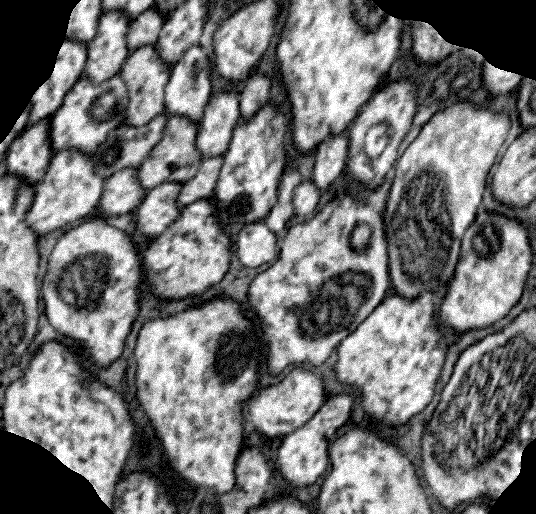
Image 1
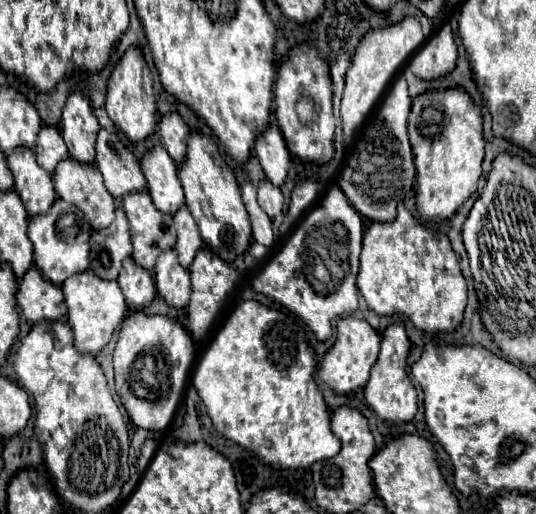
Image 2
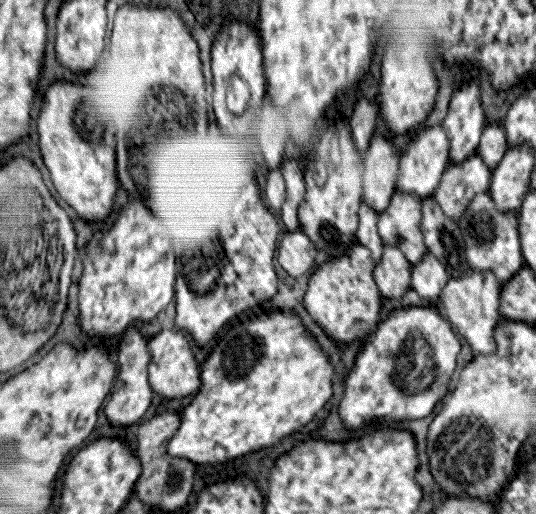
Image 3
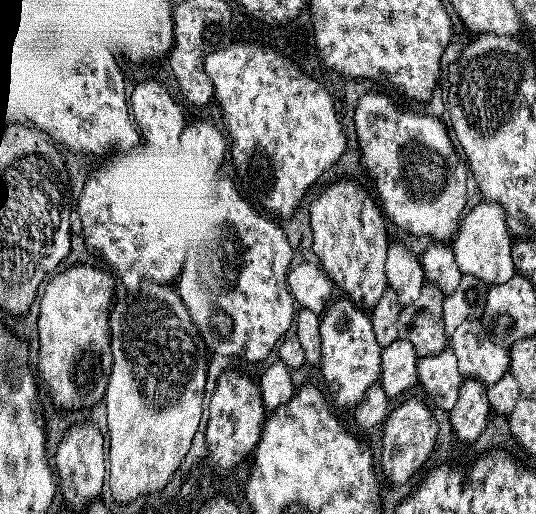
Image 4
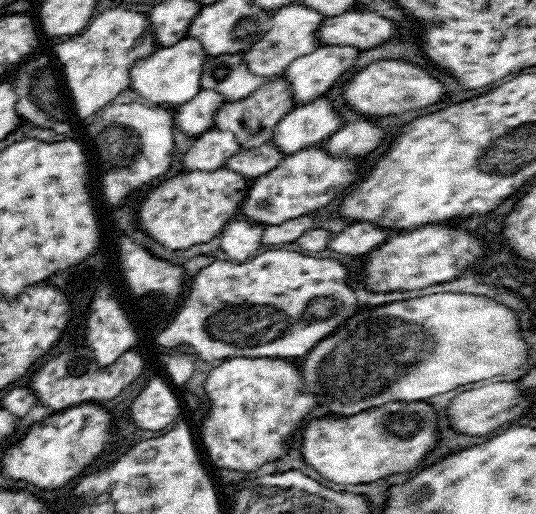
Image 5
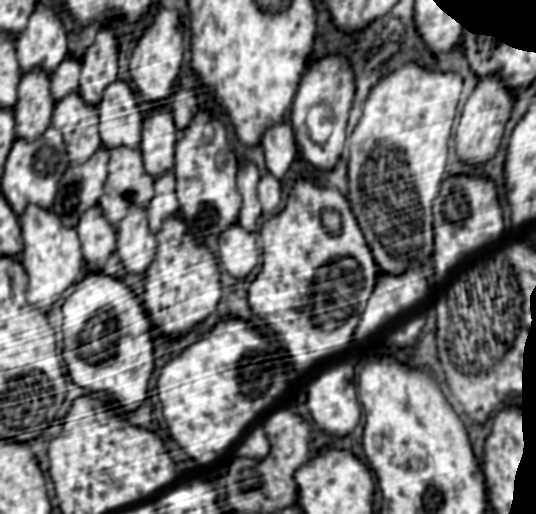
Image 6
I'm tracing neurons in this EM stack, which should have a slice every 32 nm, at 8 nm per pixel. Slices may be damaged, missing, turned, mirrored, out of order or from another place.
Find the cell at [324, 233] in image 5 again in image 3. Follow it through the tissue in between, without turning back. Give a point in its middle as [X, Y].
[276, 190]

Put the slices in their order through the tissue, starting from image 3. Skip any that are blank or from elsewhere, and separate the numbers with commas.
3, 6, 1, 2, 4, 5

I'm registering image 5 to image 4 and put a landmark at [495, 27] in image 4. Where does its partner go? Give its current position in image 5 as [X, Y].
[8, 103]

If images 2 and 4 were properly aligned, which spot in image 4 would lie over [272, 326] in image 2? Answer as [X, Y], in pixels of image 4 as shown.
[268, 190]

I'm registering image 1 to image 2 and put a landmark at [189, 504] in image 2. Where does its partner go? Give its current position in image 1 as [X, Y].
[76, 437]

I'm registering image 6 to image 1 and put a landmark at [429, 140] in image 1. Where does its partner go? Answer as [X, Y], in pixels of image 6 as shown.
[377, 112]

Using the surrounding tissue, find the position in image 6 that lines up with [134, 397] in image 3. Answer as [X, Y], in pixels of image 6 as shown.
[329, 398]

